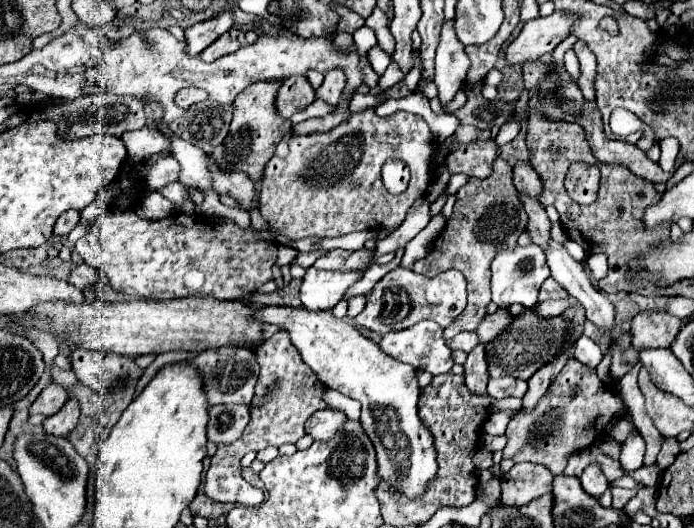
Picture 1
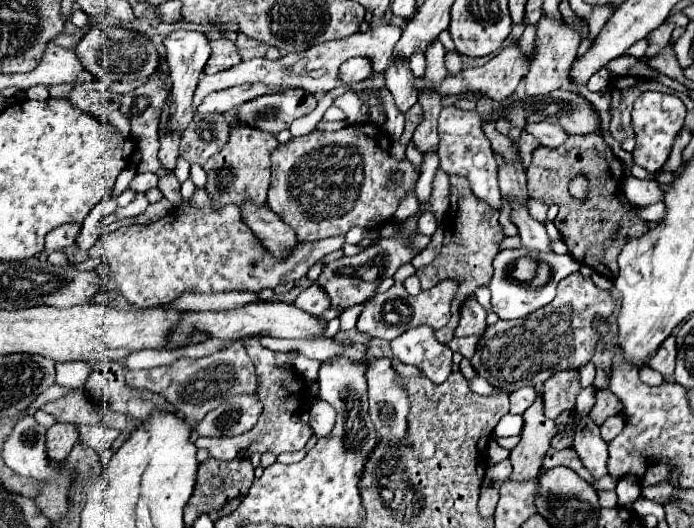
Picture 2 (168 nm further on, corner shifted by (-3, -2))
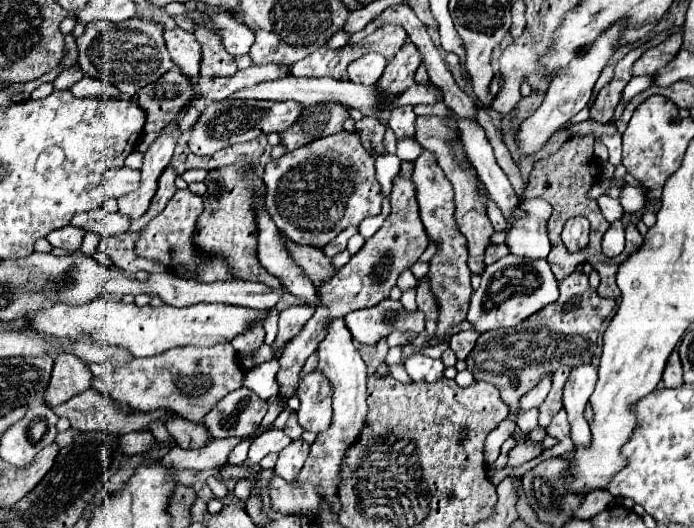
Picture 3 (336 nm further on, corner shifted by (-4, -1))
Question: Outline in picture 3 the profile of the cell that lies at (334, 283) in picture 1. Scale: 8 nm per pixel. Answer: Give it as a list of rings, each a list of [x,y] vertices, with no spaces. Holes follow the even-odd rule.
[[[299,304],[299,306],[289,306],[279,314],[279,332],[273,344],[273,350],[285,346],[291,338],[295,338],[301,328],[305,326],[305,322],[313,316],[315,308],[307,306],[307,304]]]

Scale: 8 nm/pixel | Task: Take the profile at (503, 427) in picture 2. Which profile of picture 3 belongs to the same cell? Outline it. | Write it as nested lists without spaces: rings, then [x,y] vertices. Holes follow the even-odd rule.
[[[533,408],[533,410],[525,412],[525,414],[521,414],[519,420],[517,420],[517,426],[519,426],[519,430],[521,430],[523,434],[529,434],[529,432],[537,426],[537,410]]]

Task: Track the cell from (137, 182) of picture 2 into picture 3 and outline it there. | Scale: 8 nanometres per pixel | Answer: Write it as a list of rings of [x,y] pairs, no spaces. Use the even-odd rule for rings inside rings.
[[[111,168],[109,172],[105,172],[103,180],[107,180],[111,196],[119,198],[123,194],[135,192],[135,188],[139,188],[139,170],[131,170],[131,168]]]

